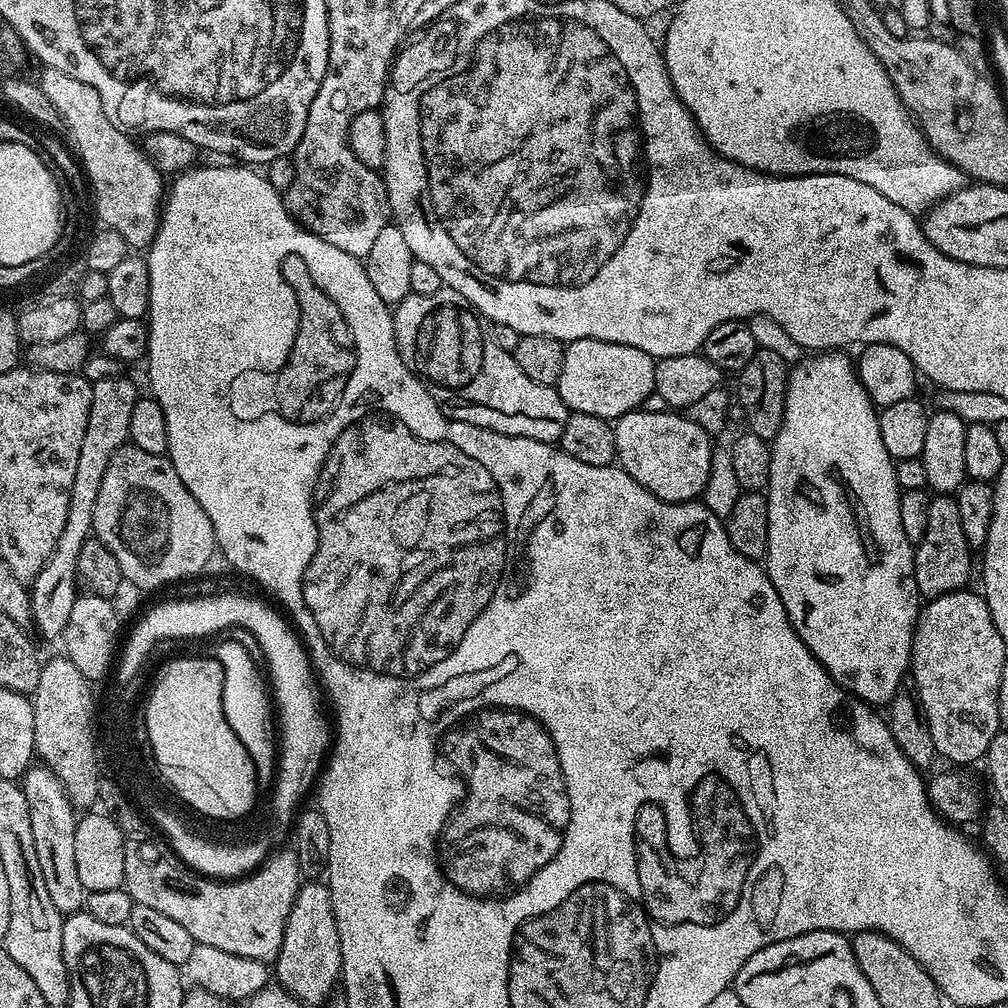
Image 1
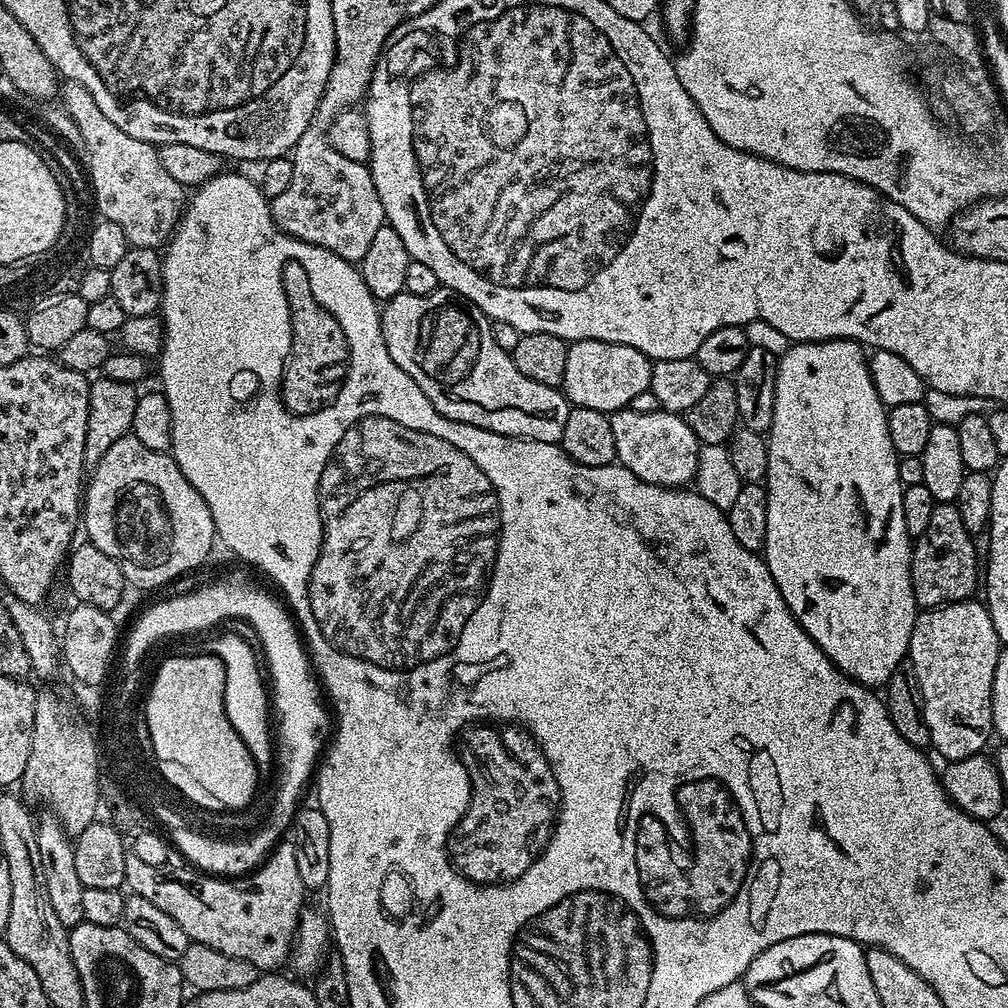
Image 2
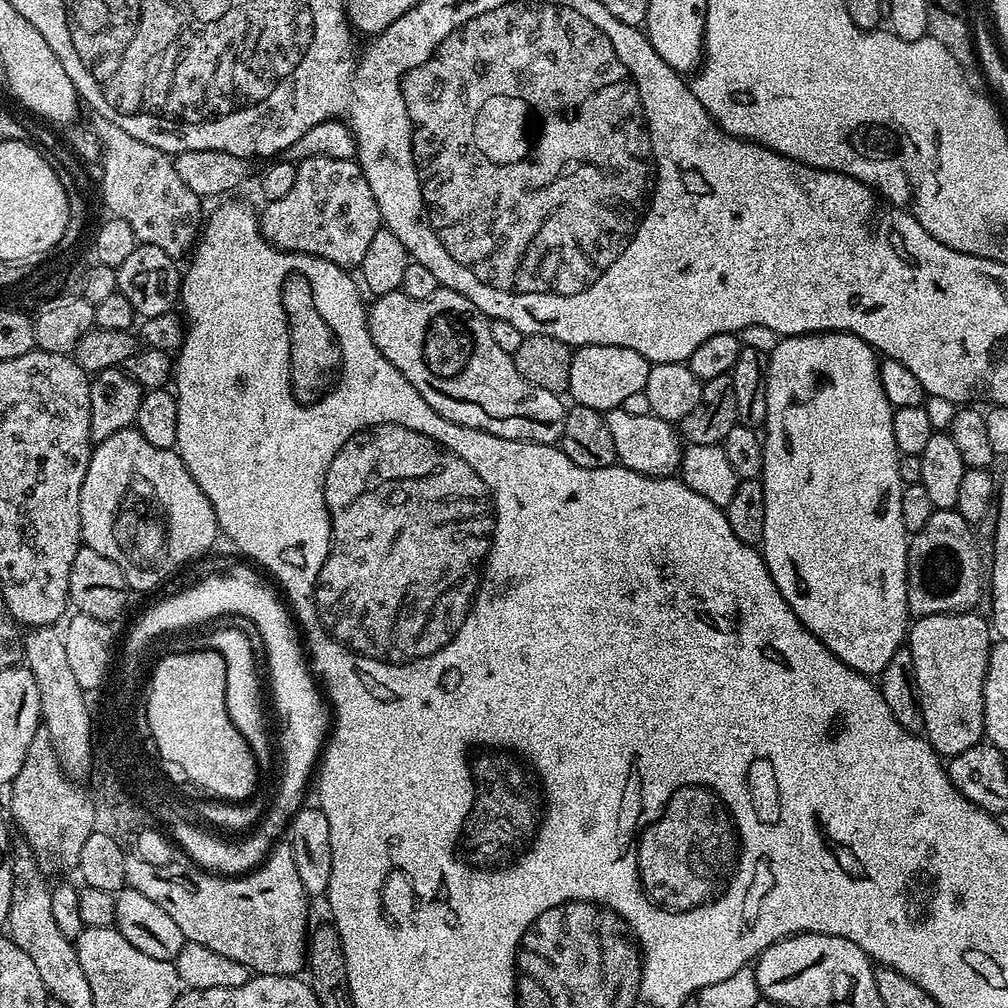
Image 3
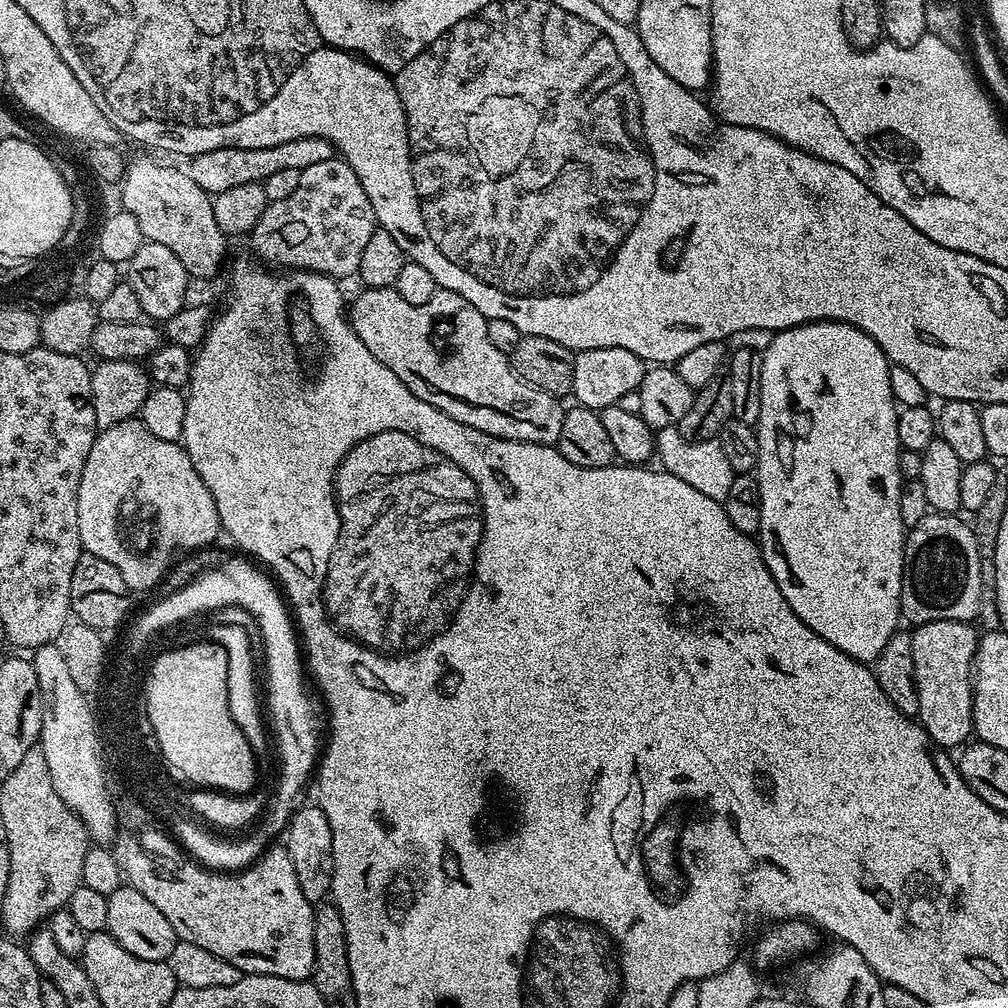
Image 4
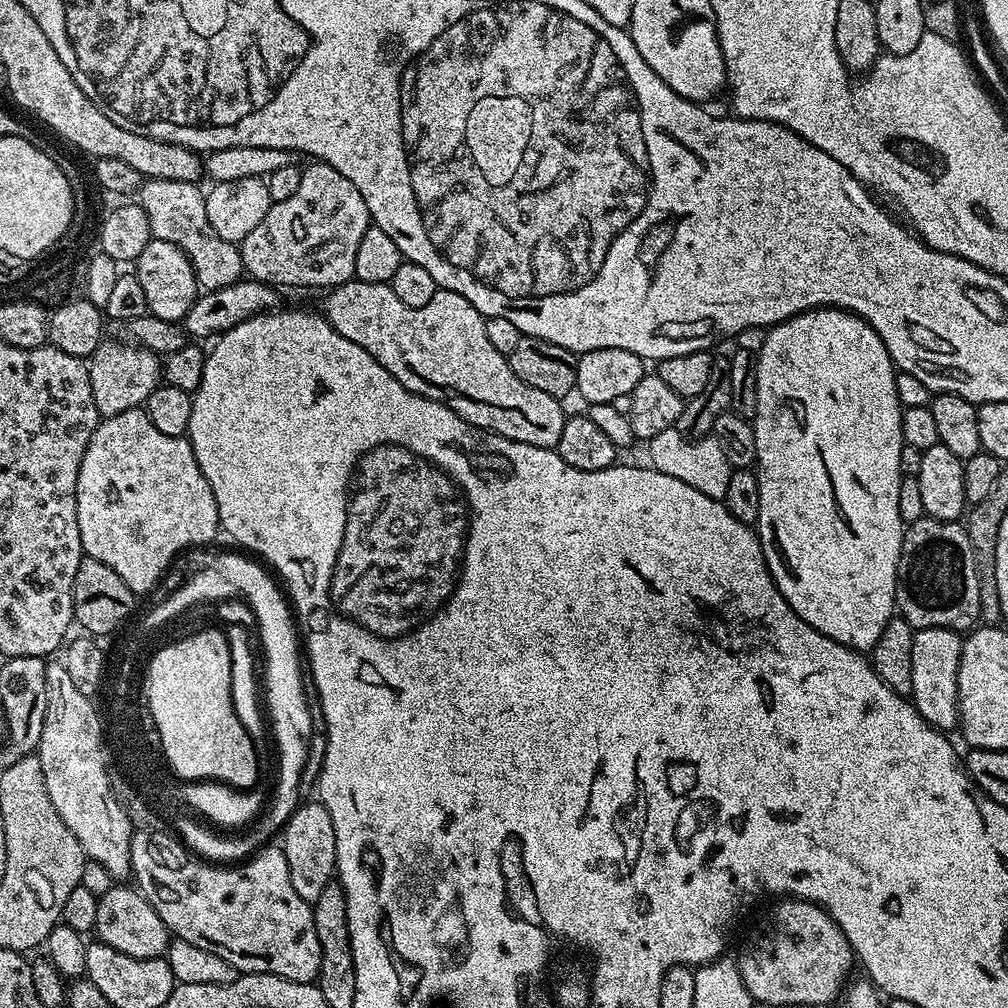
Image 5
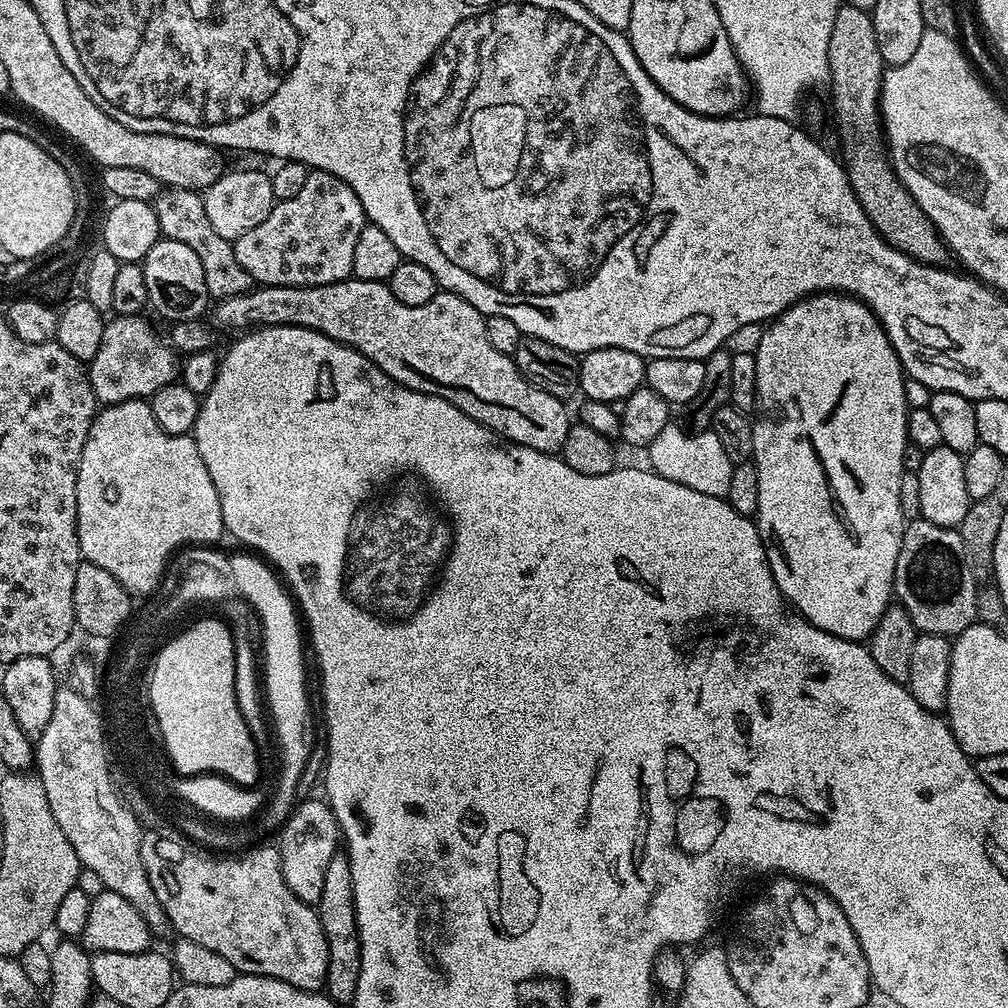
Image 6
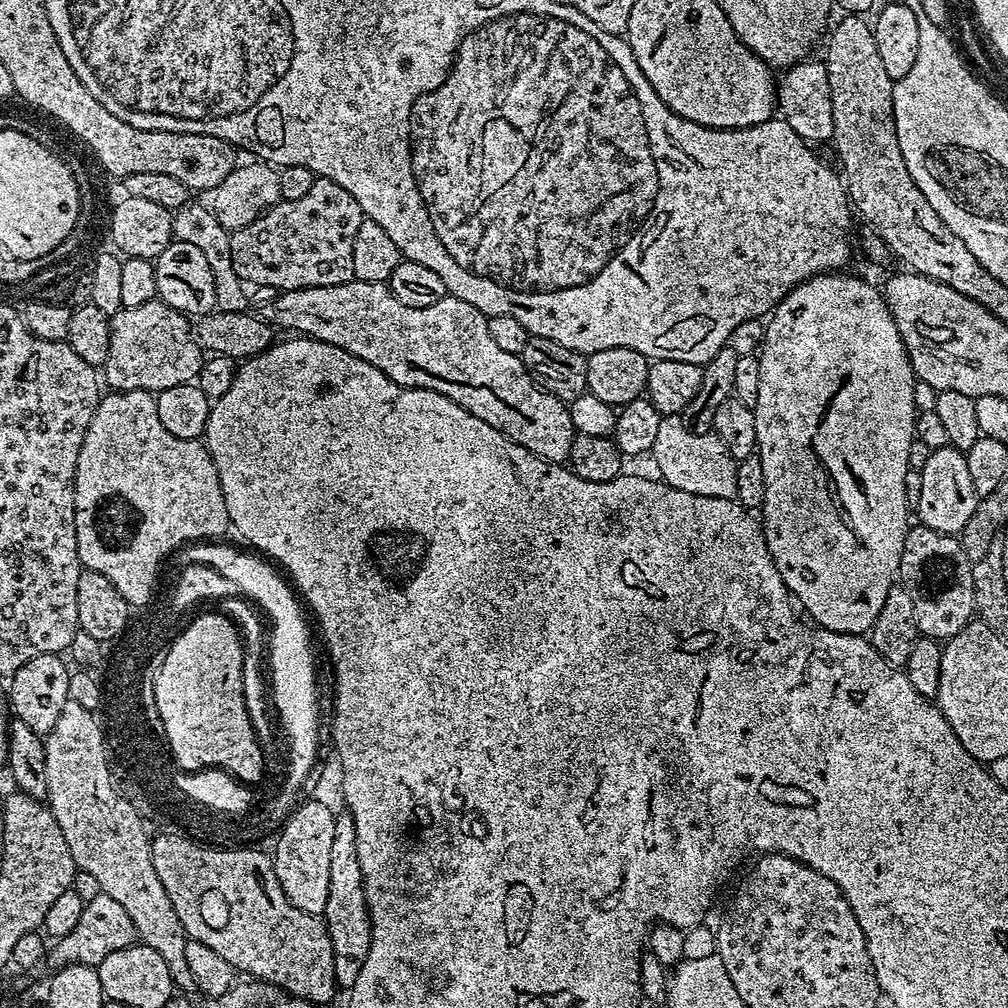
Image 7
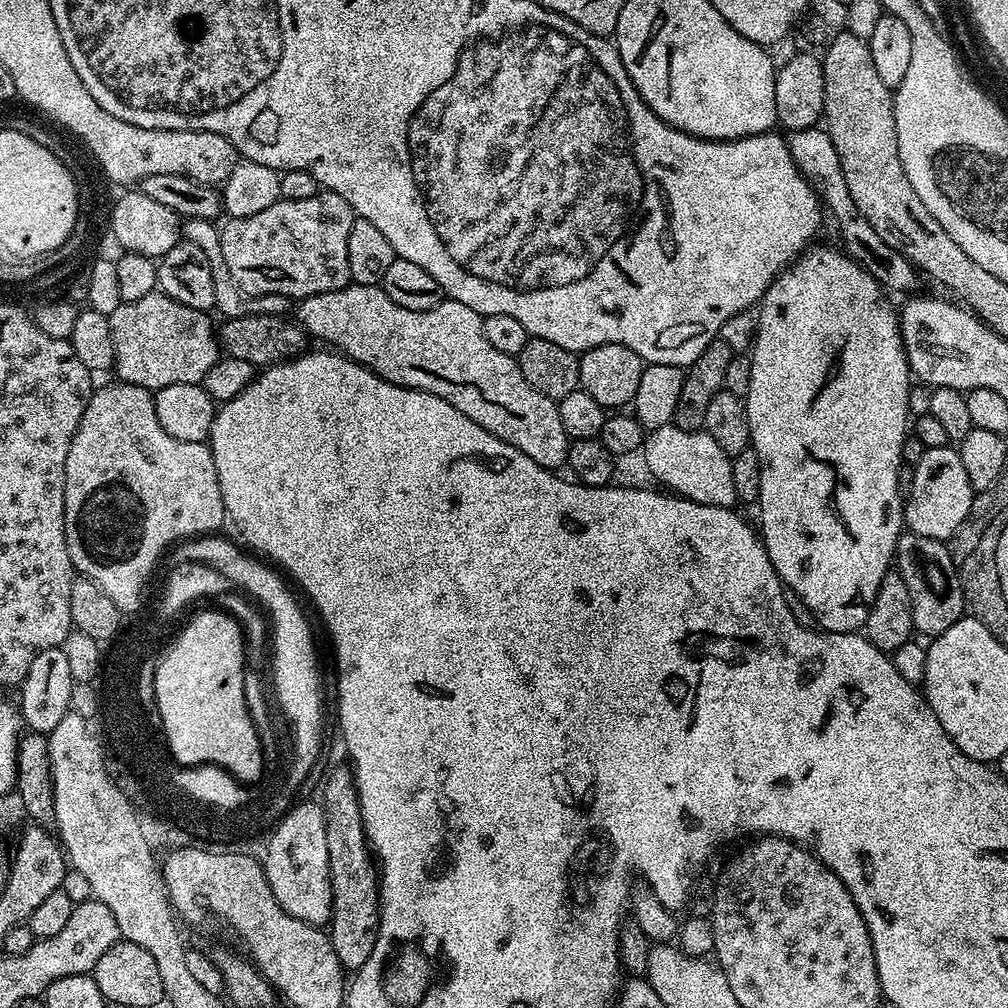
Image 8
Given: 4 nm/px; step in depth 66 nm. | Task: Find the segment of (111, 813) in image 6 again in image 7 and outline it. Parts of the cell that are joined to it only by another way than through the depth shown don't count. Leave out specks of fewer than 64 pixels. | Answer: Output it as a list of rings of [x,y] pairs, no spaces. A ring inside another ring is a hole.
[[[72,700],[62,706],[58,720],[46,733],[44,742],[48,787],[46,803],[52,809],[58,826],[62,826],[62,838],[66,838],[66,846],[70,846],[70,854],[77,869],[91,874],[97,880],[100,890],[110,894],[110,898],[114,898],[114,902],[118,902],[126,910],[130,922],[136,927],[139,943],[158,950],[158,954],[162,954],[162,958],[166,960],[173,985],[177,989],[189,987],[192,984],[192,975],[190,966],[186,966],[184,953],[188,935],[184,932],[182,922],[178,922],[178,913],[174,906],[170,906],[170,898],[166,895],[162,882],[158,882],[158,874],[154,871],[152,861],[152,842],[141,838],[133,801],[127,795],[120,796],[119,790],[112,785],[113,769],[104,757],[104,752],[100,752],[100,732],[97,732],[97,727],[92,710]]]

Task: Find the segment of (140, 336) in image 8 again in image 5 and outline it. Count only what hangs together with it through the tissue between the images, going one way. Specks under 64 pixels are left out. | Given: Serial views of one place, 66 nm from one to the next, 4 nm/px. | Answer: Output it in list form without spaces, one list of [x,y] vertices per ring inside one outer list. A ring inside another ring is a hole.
[[[111,338],[105,339],[94,350],[87,361],[90,374],[90,390],[94,394],[94,406],[101,417],[122,414],[131,408],[143,406],[148,395],[162,380],[162,360],[156,353],[145,348],[136,348],[132,344],[121,344]]]

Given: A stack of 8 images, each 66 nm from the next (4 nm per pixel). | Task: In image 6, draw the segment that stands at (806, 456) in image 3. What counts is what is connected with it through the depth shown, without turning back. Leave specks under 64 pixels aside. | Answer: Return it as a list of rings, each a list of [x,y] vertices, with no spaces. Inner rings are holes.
[[[818,292],[814,296],[805,296],[797,304],[791,304],[764,328],[762,342],[754,355],[758,366],[756,406],[752,420],[752,460],[758,470],[758,506],[754,513],[754,523],[760,531],[774,582],[778,582],[785,601],[816,628],[826,630],[838,638],[867,641],[878,626],[882,614],[894,600],[894,570],[898,566],[898,550],[902,550],[906,523],[898,498],[898,486],[905,473],[902,454],[909,443],[906,430],[909,407],[904,389],[904,367],[884,327],[880,325],[880,319],[861,300],[838,292]]]

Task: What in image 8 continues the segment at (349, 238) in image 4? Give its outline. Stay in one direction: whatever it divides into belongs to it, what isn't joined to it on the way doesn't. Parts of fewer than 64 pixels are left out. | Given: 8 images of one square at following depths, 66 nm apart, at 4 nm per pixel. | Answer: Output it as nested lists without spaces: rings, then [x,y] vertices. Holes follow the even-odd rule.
[[[317,190],[310,198],[278,199],[272,206],[267,206],[266,210],[250,214],[249,217],[229,219],[229,224],[220,228],[222,258],[226,262],[226,270],[230,270],[242,290],[252,296],[282,294],[299,302],[306,296],[345,288],[352,278],[346,242],[350,238],[350,226],[357,218],[350,202],[346,202],[342,194],[327,190]]]

